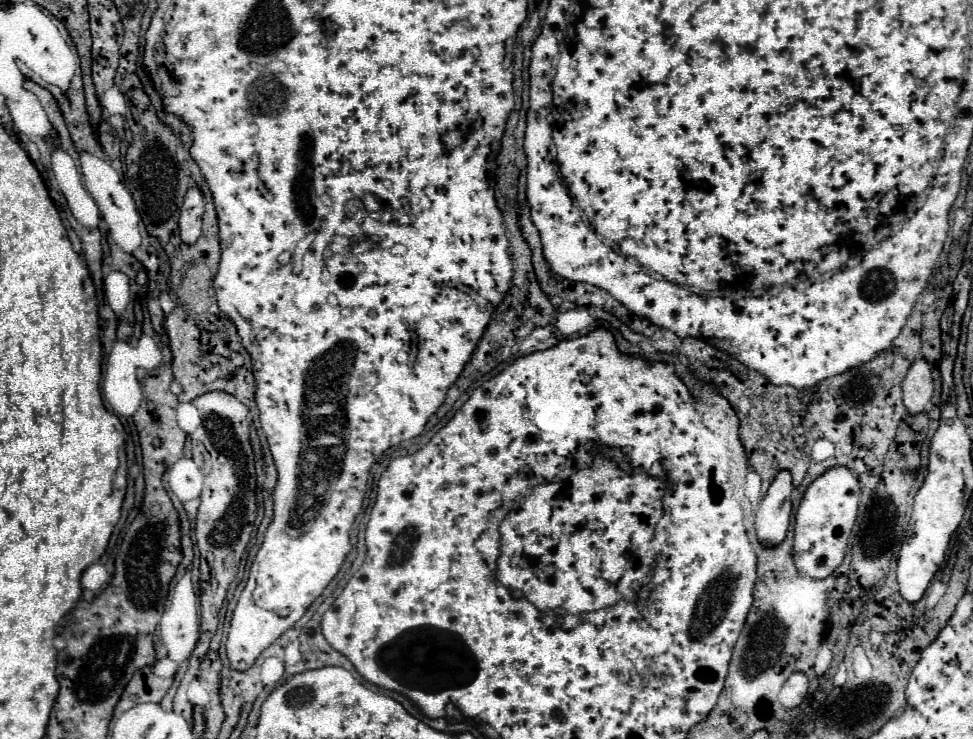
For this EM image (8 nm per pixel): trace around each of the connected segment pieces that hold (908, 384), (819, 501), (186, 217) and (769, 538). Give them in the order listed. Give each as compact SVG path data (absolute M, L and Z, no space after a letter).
M924 358L916 360L906 378L904 378L904 384L902 384L902 402L906 406L906 410L916 416L920 412L924 412L924 406L930 402L932 398L932 372L930 372L930 366Z
M844 466L830 468L822 476L818 476L802 498L802 504L796 512L794 526L794 564L798 572L822 580L828 578L844 560L848 536L856 522L860 502L860 482L856 474Z
M194 184L188 188L180 214L180 236L186 244L194 244L202 230L202 214L204 214L204 196L202 190Z
M782 470L768 488L764 500L758 504L756 512L756 536L766 548L780 544L788 532L792 514L792 476Z

